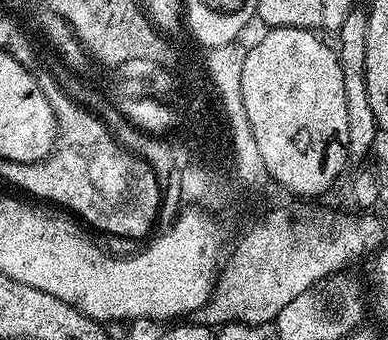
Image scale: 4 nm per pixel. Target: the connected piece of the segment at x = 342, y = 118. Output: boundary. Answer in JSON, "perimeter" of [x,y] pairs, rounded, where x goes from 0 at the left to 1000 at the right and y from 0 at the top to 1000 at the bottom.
{"perimeter":[[[786,79],[693,82],[670,132],[621,171],[626,224],[616,232],[629,326],[652,362],[649,403],[665,400],[693,497],[729,538],[802,579],[845,559],[897,471],[897,297],[887,285],[887,215],[869,147],[809,100]]]}

